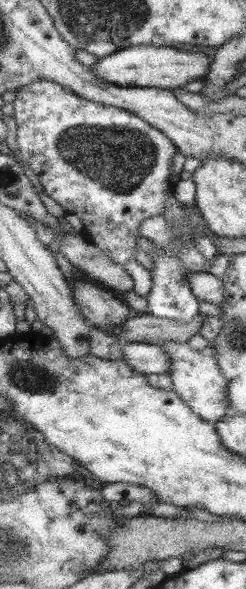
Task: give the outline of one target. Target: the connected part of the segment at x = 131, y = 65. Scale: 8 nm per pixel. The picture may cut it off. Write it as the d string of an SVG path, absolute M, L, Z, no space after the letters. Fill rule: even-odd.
M136 45L130 49L123 49L111 56L101 58L93 66L99 77L123 87L152 87L174 90L181 88L199 78L205 79L210 72L214 59L201 53L188 53L176 50L171 46Z

